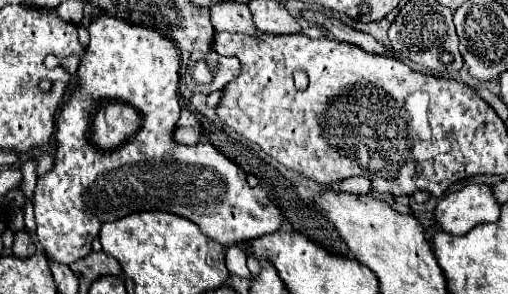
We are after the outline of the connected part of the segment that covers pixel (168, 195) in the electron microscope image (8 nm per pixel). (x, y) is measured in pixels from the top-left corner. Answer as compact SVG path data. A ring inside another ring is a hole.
M100 16L88 26L90 42L86 58L78 66L78 86L70 100L64 104L56 118L56 164L50 174L38 180L34 192L34 214L36 214L36 236L44 248L48 260L70 266L78 258L84 258L92 250L92 240L98 236L102 224L118 220L134 212L144 210L166 210L184 216L198 224L198 228L222 246L240 244L256 236L272 234L282 230L284 216L276 204L258 188L250 188L246 172L220 154L212 144L180 146L170 142L170 134L180 118L178 104L178 80L180 80L180 54L176 44L162 36L158 30L124 22L114 16ZM104 100L126 102L142 114L142 128L124 146L112 152L94 148L88 140L88 128L96 106Z

